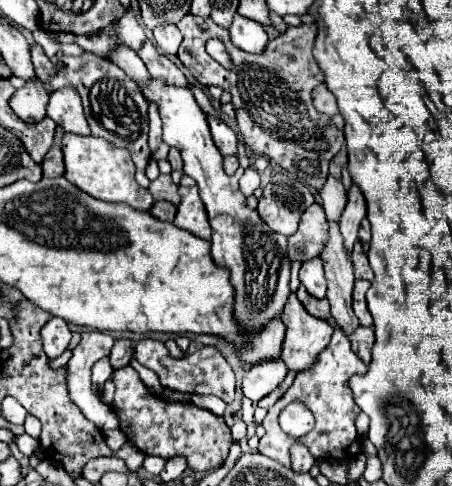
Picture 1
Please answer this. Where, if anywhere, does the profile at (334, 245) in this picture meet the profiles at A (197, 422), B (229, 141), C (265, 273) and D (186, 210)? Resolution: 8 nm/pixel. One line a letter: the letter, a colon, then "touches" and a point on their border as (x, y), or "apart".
A: apart
B: apart
C: apart
D: apart

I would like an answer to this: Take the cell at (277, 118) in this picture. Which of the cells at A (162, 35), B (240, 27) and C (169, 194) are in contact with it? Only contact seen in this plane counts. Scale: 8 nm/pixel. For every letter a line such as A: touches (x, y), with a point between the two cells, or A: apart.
A: touches (182, 38)
B: touches (243, 49)
C: apart

